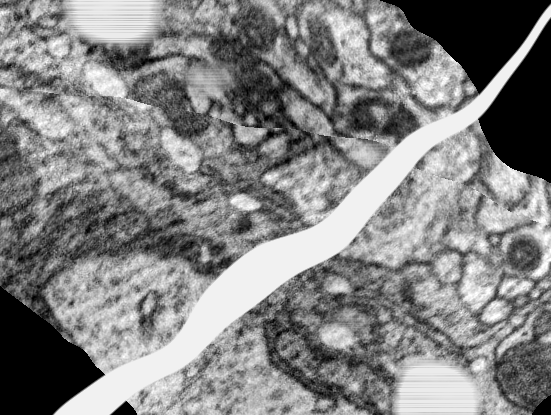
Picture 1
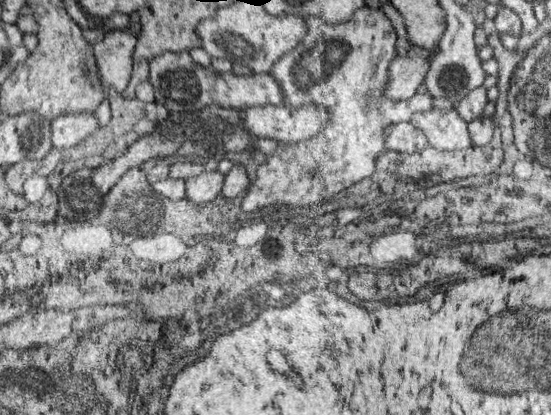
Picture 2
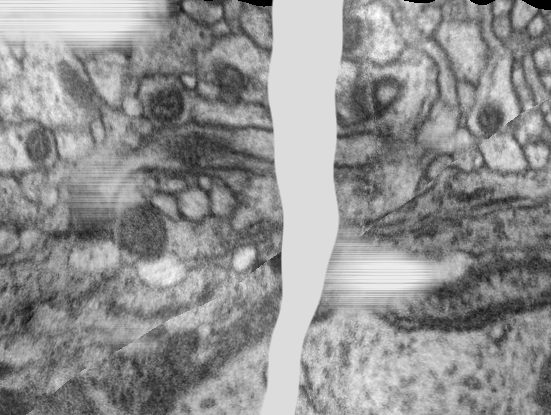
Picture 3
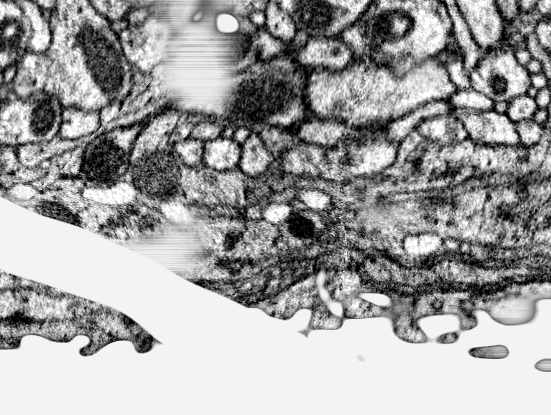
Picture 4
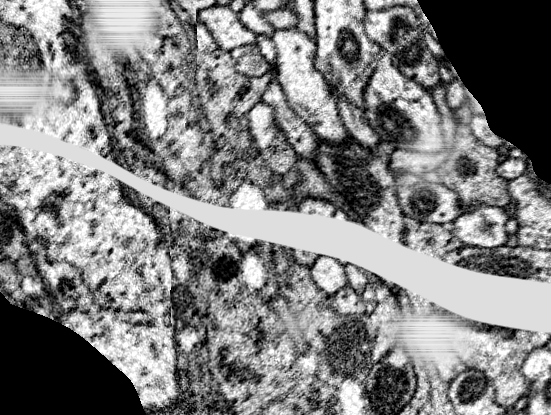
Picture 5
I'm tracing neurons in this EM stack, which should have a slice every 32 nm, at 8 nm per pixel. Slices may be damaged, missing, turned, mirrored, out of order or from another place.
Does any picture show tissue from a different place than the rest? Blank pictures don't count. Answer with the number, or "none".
none

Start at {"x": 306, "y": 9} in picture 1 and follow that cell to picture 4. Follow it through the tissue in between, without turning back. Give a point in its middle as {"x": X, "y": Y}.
{"x": 324, "y": 0}

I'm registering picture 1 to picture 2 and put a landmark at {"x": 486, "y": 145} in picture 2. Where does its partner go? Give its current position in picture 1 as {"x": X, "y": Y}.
{"x": 483, "y": 325}

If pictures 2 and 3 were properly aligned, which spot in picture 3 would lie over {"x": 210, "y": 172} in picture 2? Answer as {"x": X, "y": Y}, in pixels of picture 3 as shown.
{"x": 190, "y": 185}

